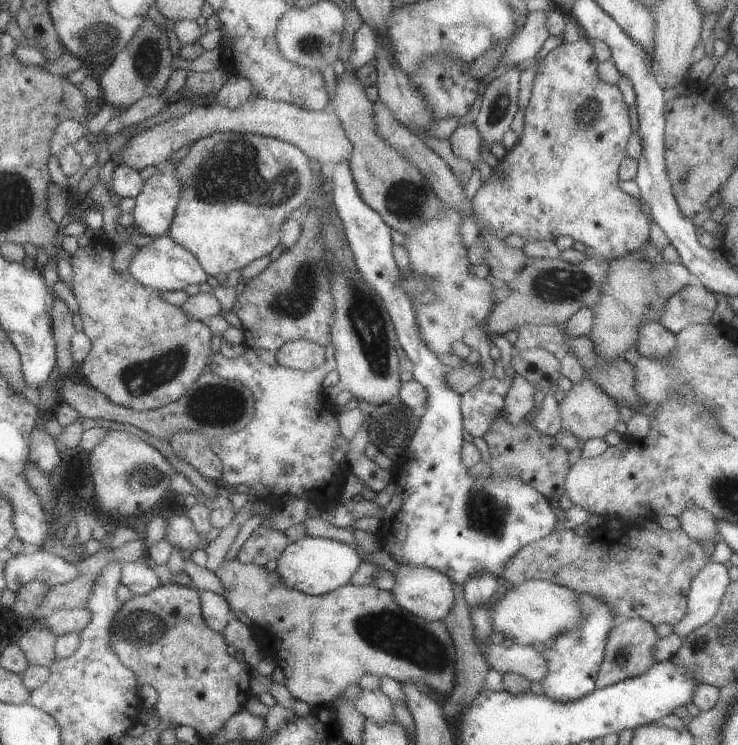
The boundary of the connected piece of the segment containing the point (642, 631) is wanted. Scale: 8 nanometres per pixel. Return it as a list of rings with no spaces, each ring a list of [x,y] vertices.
[[[628,618],[622,624],[616,626],[608,634],[605,662],[600,666],[597,674],[596,689],[612,686],[626,678],[634,678],[648,670],[656,661],[654,658],[654,644],[658,640],[658,634],[654,625],[642,618]]]

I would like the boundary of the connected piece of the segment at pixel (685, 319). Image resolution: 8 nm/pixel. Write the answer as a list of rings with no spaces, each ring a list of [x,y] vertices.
[[[695,282],[670,296],[660,314],[659,323],[672,334],[678,334],[690,324],[708,325],[716,305],[713,292]]]

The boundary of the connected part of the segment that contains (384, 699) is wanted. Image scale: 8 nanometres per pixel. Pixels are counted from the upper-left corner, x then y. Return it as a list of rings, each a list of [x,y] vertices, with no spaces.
[[[360,688],[360,694],[356,696],[354,703],[356,710],[374,724],[390,724],[395,720],[392,702],[380,688],[376,690]]]

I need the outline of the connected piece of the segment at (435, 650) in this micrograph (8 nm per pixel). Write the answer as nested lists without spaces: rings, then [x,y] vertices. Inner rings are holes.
[[[238,558],[234,560],[223,560],[220,566],[214,570],[214,574],[218,576],[220,584],[222,584],[222,590],[224,594],[222,596],[228,601],[229,608],[231,609],[234,618],[238,619],[242,624],[248,626],[253,632],[253,636],[259,643],[262,652],[265,657],[270,657],[274,662],[278,662],[278,668],[282,668],[286,673],[286,687],[288,692],[300,700],[306,702],[313,709],[323,709],[332,705],[332,702],[346,690],[347,686],[357,684],[360,682],[360,678],[364,674],[372,674],[372,676],[378,676],[378,678],[392,678],[396,682],[401,684],[416,684],[418,688],[426,690],[426,692],[434,692],[434,694],[451,694],[452,688],[454,688],[454,664],[455,664],[455,646],[452,640],[451,634],[446,628],[446,624],[442,621],[430,621],[420,618],[420,616],[414,616],[412,612],[400,608],[391,591],[380,590],[376,586],[354,586],[346,584],[340,586],[332,592],[327,592],[322,595],[307,595],[298,590],[292,590],[288,586],[284,586],[284,582],[280,582],[280,576],[274,572],[274,570],[268,570],[264,566],[258,566],[257,564],[244,564],[240,562]]]

